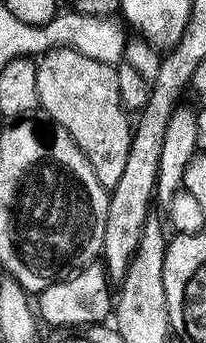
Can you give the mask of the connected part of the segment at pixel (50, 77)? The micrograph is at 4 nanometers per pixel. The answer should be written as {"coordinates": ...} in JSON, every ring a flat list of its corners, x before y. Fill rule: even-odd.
{"coordinates":[[57,50,43,60,44,68,36,71,36,106,39,114,44,114,49,124,61,131,62,134,74,145,74,149,86,161,90,173,94,177,94,183,98,189,105,193,111,193,122,177,126,139,120,136,120,102,117,72,106,64,93,63,87,57,73,53,71,50]]}

